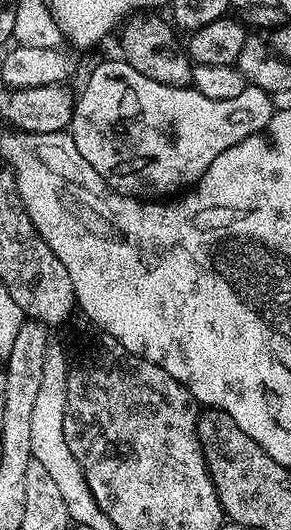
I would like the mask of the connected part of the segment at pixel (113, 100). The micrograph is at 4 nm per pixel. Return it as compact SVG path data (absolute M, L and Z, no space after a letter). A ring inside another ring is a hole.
M116 60L101 63L83 91L78 91L69 133L73 144L77 144L77 152L95 166L113 189L132 196L142 195L142 190L147 189L151 193L148 195L163 196L166 190L179 192L194 186L225 148L233 148L251 134L264 130L275 111L272 95L250 84L233 100L209 100L209 96L201 96L190 85L170 86L149 80L128 62Z

